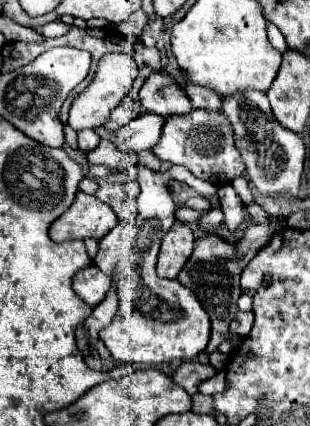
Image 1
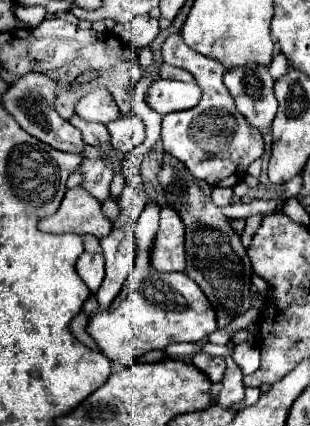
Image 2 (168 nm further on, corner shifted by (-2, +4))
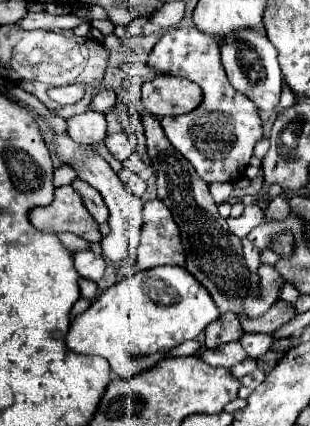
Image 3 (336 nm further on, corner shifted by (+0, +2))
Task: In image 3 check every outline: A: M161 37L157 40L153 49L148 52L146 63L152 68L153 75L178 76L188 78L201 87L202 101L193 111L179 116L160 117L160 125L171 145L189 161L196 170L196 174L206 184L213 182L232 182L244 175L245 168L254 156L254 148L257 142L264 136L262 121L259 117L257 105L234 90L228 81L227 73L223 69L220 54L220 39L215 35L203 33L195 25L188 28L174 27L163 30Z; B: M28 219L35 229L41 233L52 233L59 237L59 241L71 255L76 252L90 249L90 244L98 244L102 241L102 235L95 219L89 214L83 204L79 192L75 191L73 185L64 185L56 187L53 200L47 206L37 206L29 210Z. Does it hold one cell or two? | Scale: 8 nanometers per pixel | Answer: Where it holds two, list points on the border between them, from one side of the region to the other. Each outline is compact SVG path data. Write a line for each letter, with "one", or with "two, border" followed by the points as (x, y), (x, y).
A: one
B: two, border (57, 234), (59, 232), (74, 233), (90, 243)

